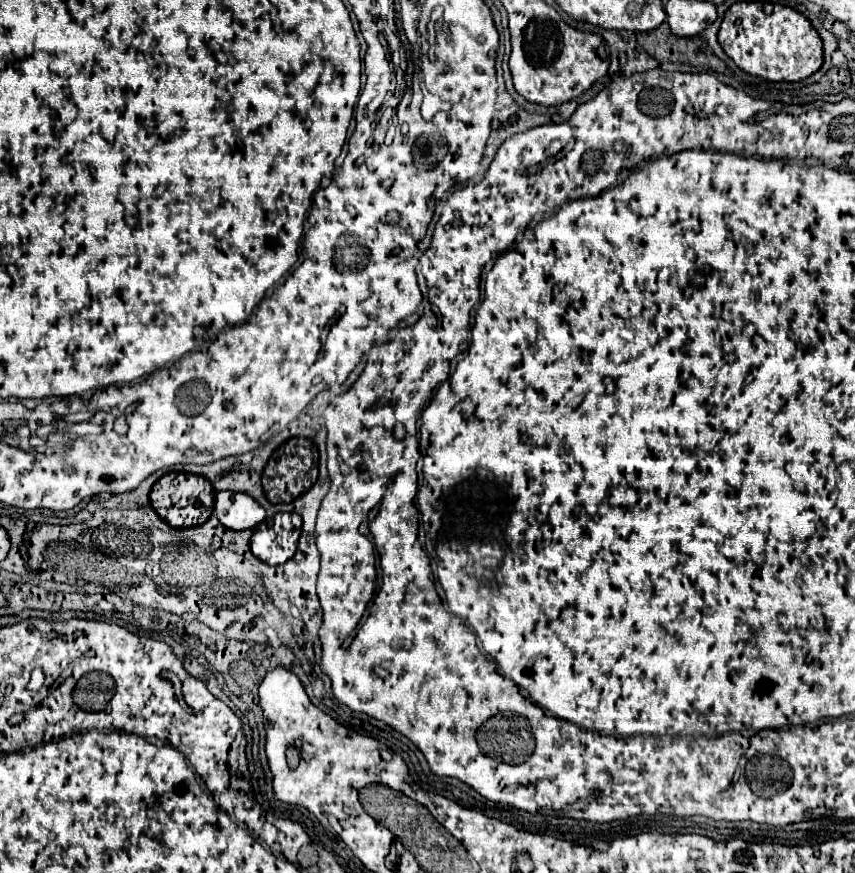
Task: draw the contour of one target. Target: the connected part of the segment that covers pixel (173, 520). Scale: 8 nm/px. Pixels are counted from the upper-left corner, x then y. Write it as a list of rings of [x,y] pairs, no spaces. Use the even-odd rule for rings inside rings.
[[[185,472],[165,474],[155,482],[151,490],[151,506],[173,528],[191,528],[207,522],[209,516],[213,514],[213,502],[215,502],[215,490],[209,484],[209,480]]]

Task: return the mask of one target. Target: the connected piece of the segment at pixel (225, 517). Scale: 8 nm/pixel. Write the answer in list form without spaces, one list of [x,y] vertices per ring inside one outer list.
[[[217,492],[217,510],[219,522],[231,530],[255,528],[265,520],[265,510],[245,492]]]

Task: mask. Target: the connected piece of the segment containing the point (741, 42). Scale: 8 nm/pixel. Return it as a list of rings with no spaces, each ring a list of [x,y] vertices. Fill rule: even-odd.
[[[761,2],[733,4],[721,22],[719,44],[743,72],[771,82],[805,80],[823,64],[823,44],[811,22],[797,10],[781,4],[775,4],[771,14],[763,12]]]

